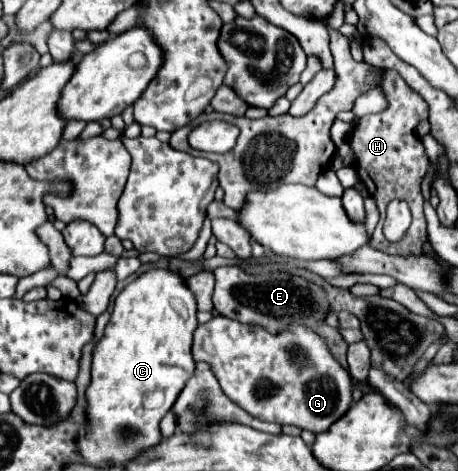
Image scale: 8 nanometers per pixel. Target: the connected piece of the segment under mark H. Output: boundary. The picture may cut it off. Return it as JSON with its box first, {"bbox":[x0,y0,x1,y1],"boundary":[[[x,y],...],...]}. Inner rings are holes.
{"bbox":[350,69,428,255],"boundary":[[[392,69],[384,71],[382,89],[384,89],[388,103],[390,103],[388,109],[384,109],[378,115],[364,115],[358,121],[358,125],[354,127],[354,133],[350,139],[350,147],[356,155],[358,169],[362,171],[362,173],[358,173],[358,177],[366,185],[368,193],[378,201],[378,209],[380,209],[380,223],[370,239],[370,245],[374,249],[380,249],[380,251],[390,253],[390,255],[410,255],[410,253],[420,255],[422,243],[426,241],[426,219],[422,213],[424,201],[422,201],[420,181],[428,171],[428,157],[426,157],[422,141],[416,137],[416,125],[420,119],[428,117],[428,105]],[[394,199],[402,199],[410,205],[412,225],[400,241],[388,243],[388,239],[384,239],[384,235],[382,235],[382,223],[386,217],[386,205]]]}

